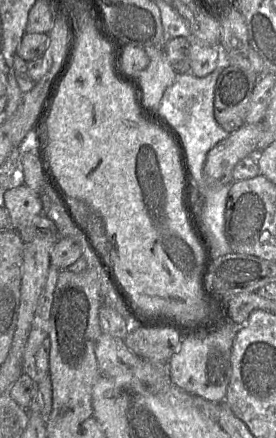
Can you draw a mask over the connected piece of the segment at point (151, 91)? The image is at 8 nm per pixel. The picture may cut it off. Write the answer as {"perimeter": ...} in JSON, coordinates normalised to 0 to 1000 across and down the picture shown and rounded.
{"perimeter":[[[583,107],[522,110],[540,130],[536,153],[504,171],[522,205],[522,231],[536,242],[576,247],[594,212],[645,176],[609,142]]]}

